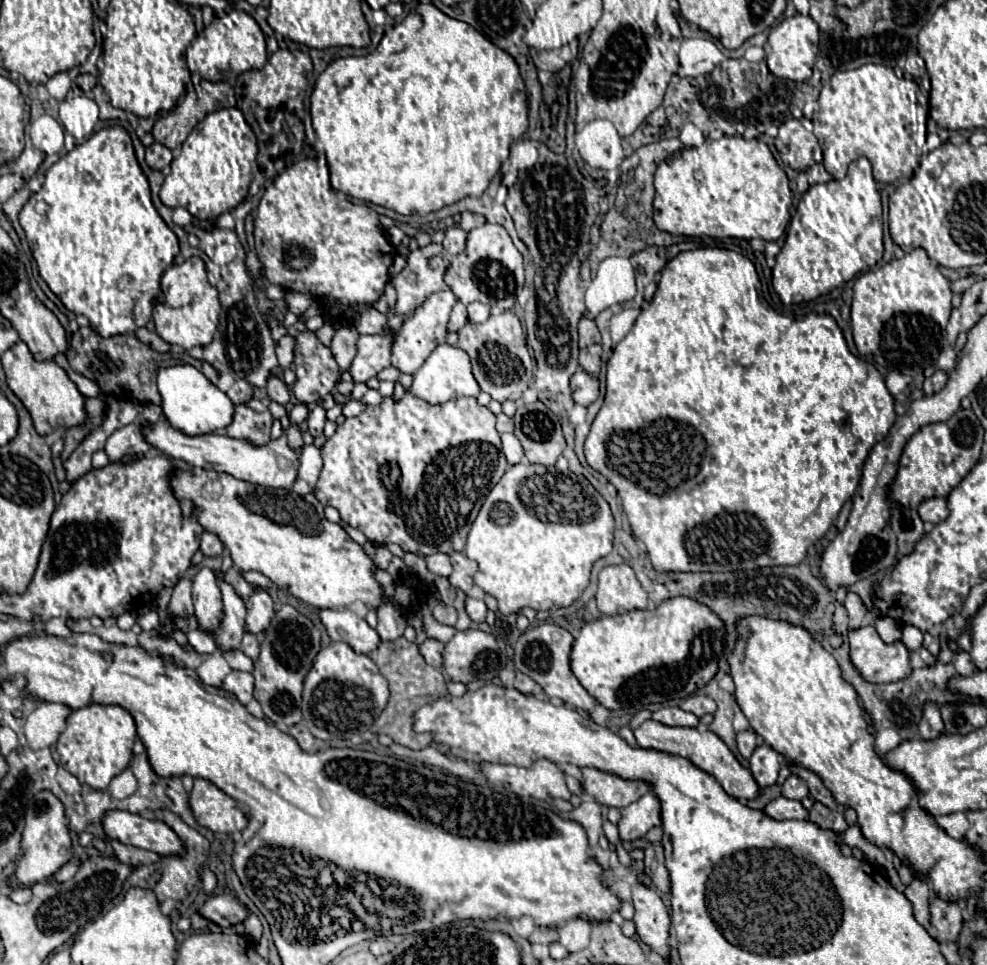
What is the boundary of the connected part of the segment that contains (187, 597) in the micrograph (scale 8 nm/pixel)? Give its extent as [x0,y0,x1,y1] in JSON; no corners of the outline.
[168,579,194,617]

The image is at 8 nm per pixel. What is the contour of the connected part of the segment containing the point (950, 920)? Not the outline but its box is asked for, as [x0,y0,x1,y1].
[932,897,962,943]

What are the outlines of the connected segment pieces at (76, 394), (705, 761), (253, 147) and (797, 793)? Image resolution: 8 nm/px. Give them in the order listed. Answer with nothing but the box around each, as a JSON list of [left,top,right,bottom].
[[2,341,88,437],[634,719,760,801],[160,107,257,219],[782,775,808,799]]

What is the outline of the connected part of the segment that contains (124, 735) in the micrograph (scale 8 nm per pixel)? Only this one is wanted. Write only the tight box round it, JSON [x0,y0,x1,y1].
[56,705,136,791]

